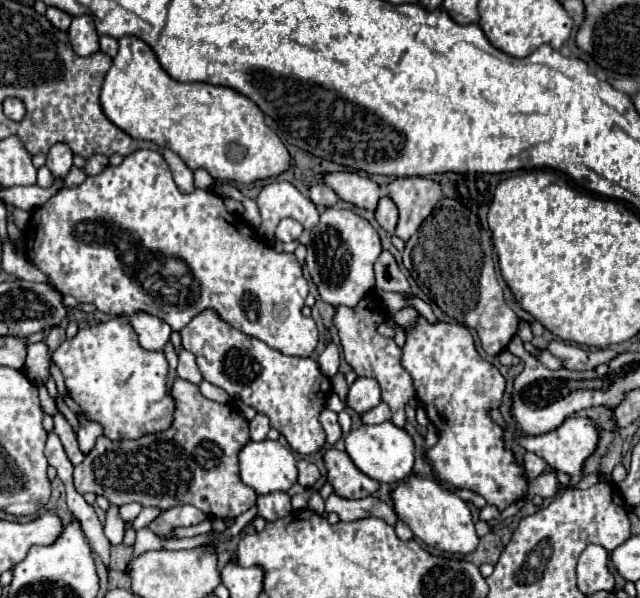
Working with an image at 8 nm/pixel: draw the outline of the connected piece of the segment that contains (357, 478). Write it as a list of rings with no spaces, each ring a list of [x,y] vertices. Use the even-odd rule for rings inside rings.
[[[329,448],[325,452],[325,466],[327,466],[327,482],[335,488],[335,494],[343,498],[365,498],[379,490],[379,482],[365,476],[349,458],[347,452],[339,452]]]

